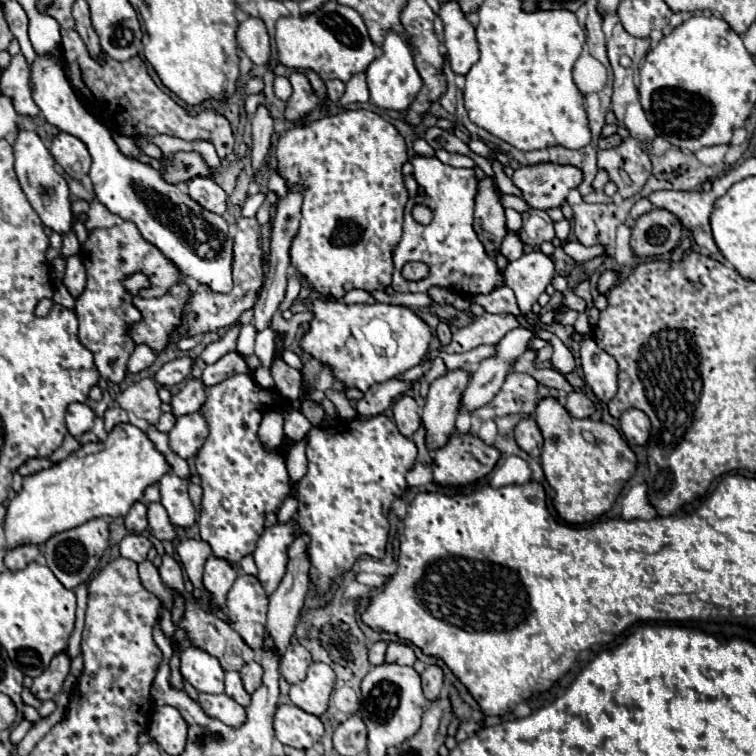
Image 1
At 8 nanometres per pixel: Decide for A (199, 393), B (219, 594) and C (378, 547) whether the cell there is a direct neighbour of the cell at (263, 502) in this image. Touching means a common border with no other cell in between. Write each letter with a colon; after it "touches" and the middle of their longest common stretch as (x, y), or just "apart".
A: touches (205, 397)
B: touches (224, 561)
C: touches (257, 541)

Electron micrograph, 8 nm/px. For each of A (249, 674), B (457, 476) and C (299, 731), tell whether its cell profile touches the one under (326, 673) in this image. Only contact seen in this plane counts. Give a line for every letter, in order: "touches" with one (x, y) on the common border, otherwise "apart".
A: apart
B: apart
C: touches (305, 710)

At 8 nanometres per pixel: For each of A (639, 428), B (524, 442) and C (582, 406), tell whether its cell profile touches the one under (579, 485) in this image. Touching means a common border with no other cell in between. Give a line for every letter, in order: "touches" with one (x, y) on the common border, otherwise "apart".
A: touches (625, 440)
B: touches (541, 436)
C: touches (571, 415)

